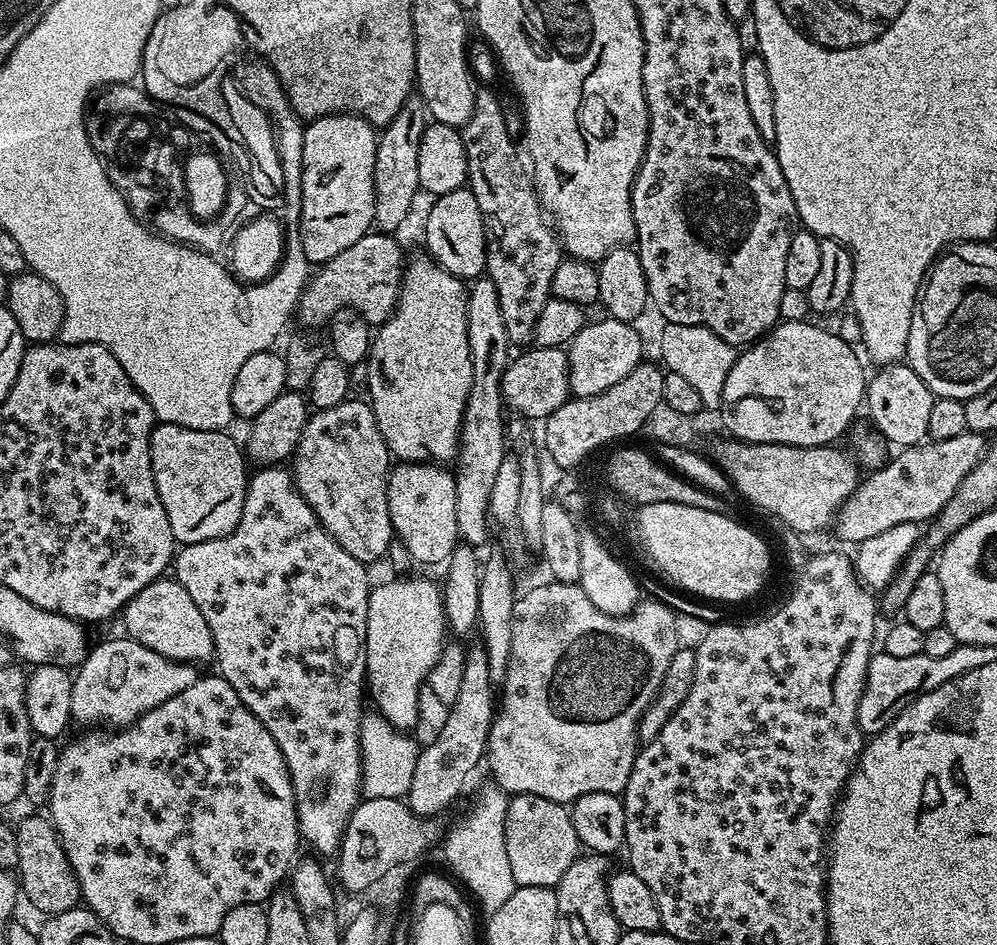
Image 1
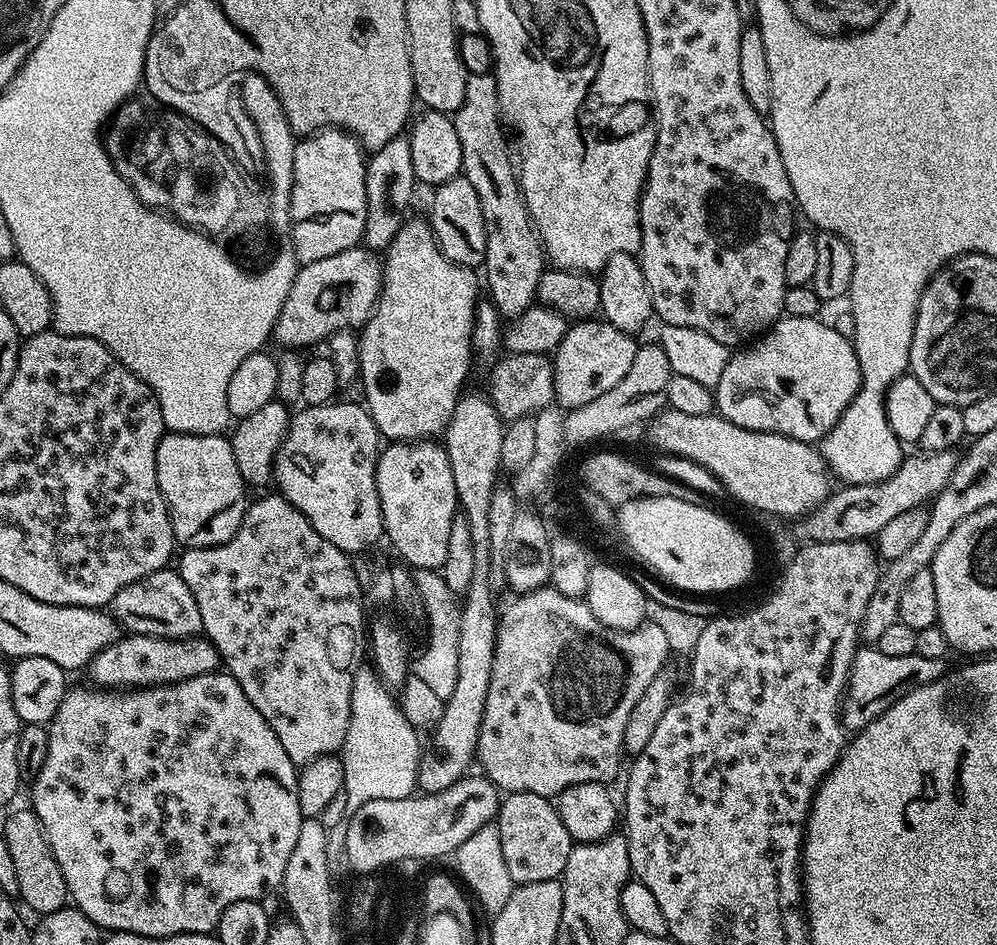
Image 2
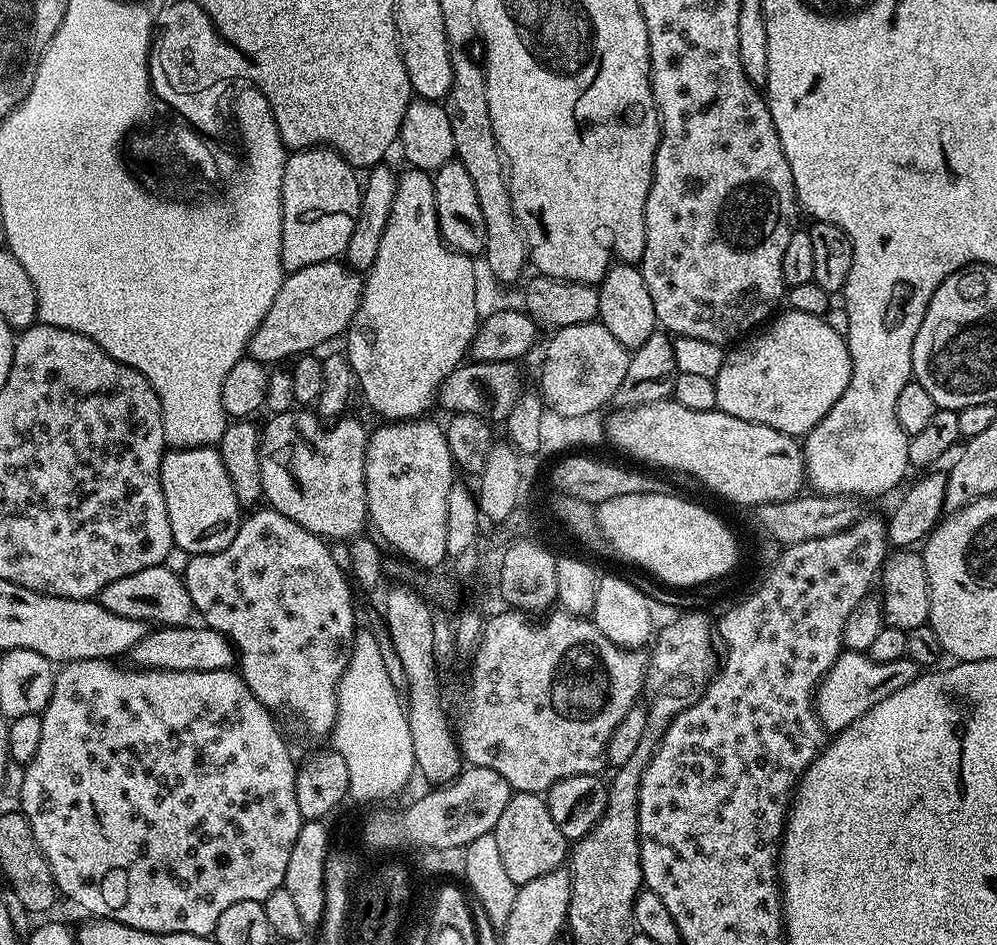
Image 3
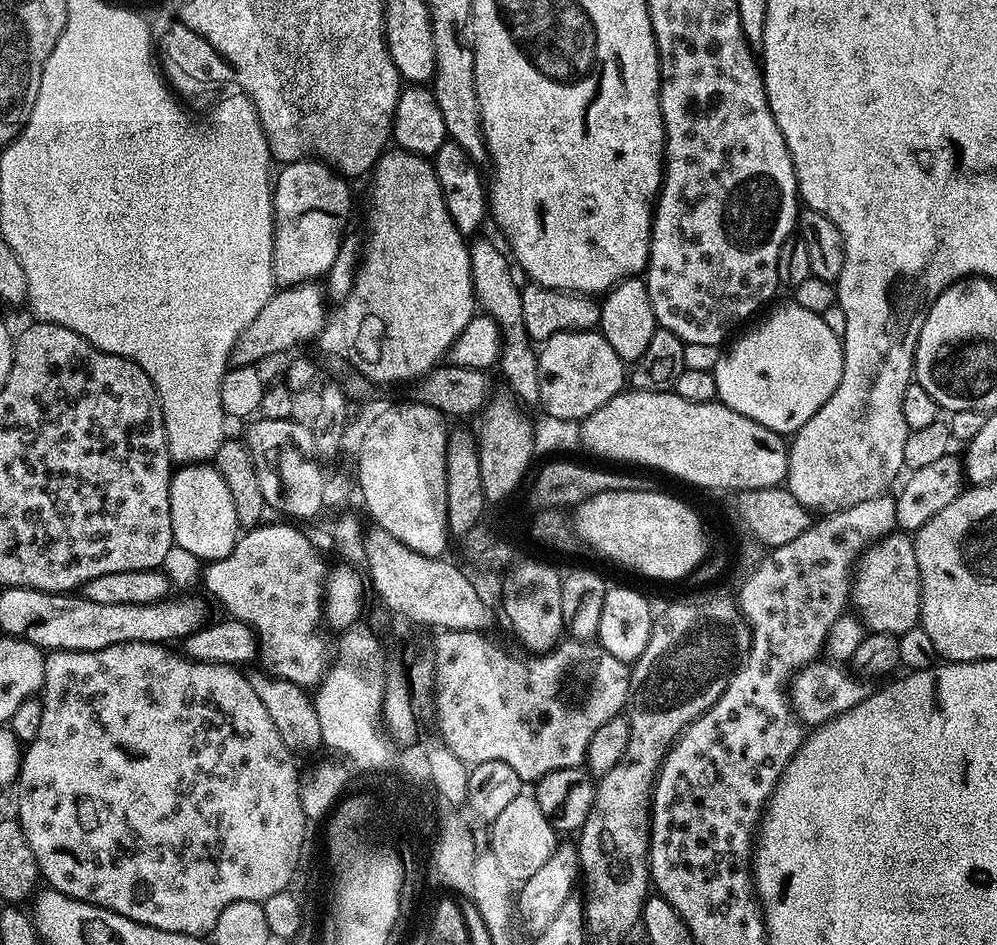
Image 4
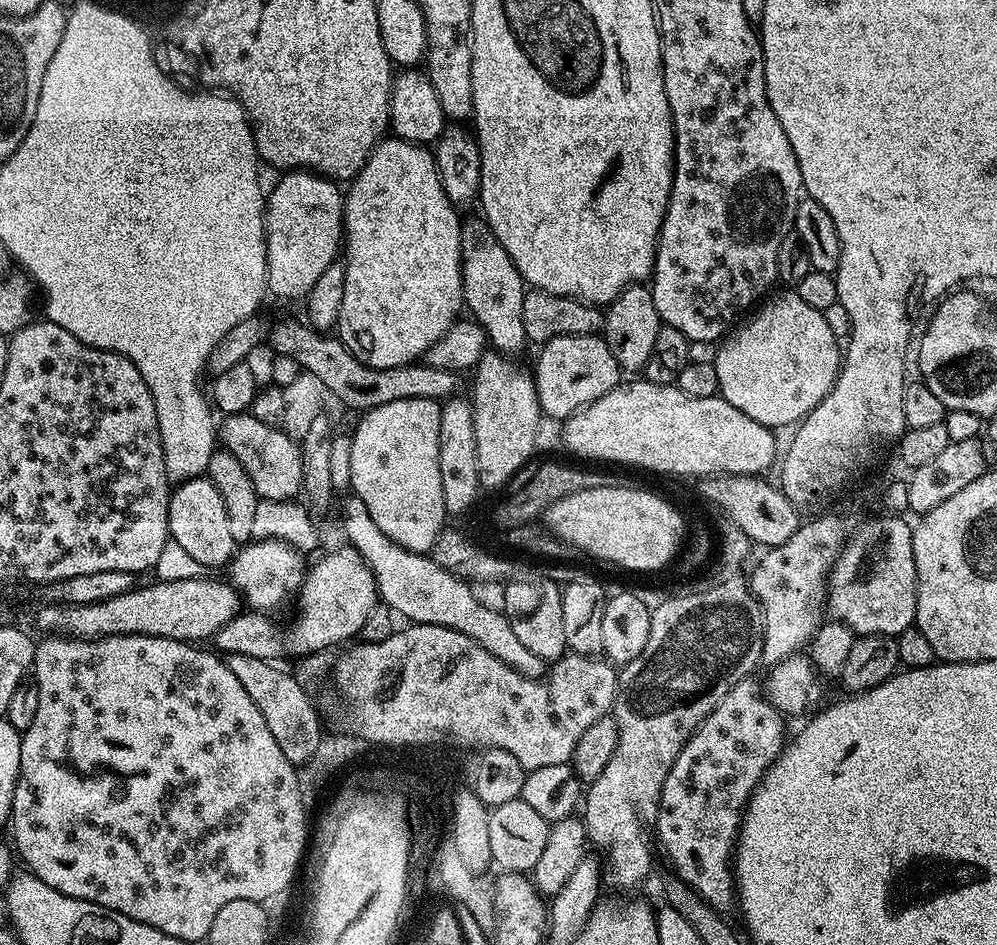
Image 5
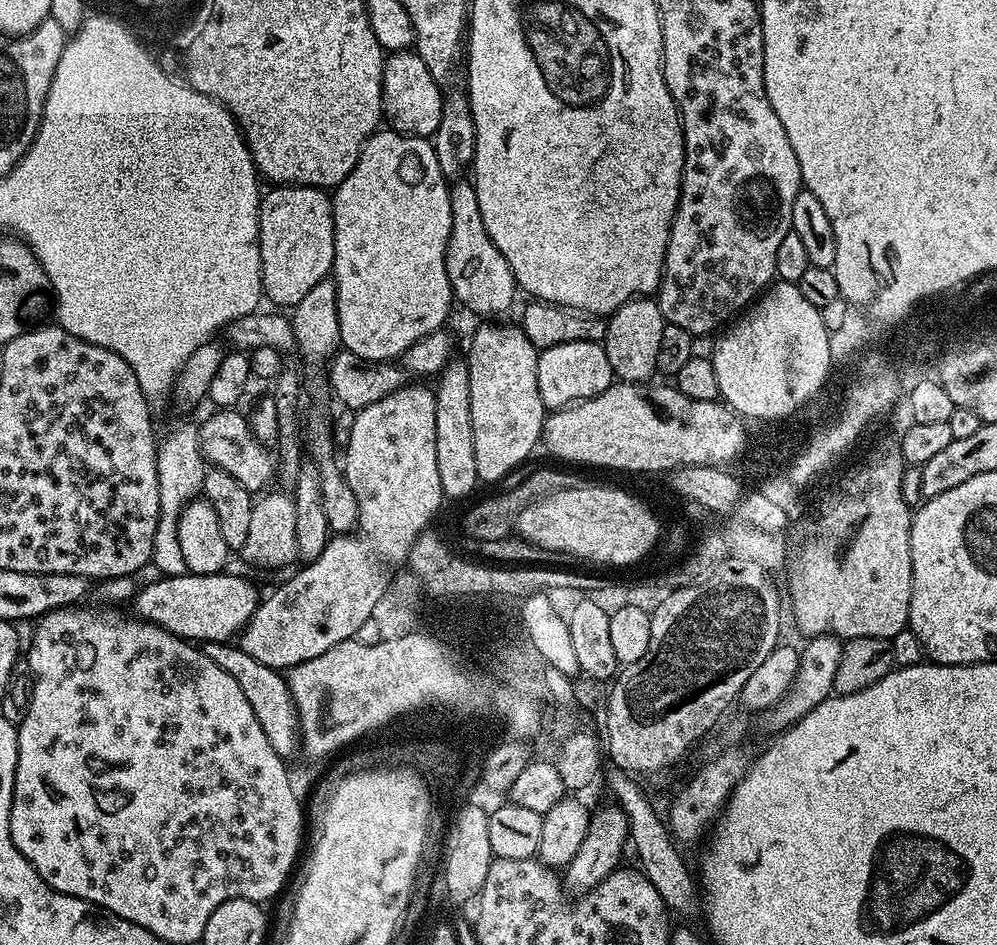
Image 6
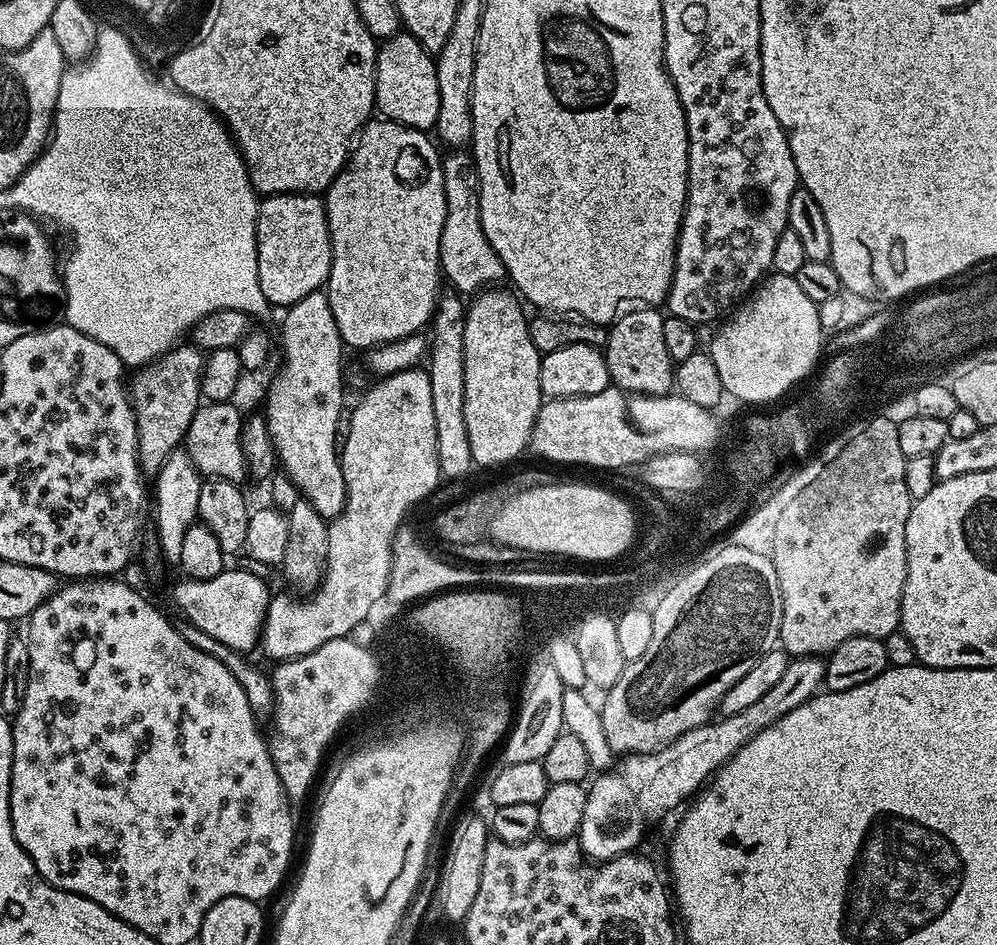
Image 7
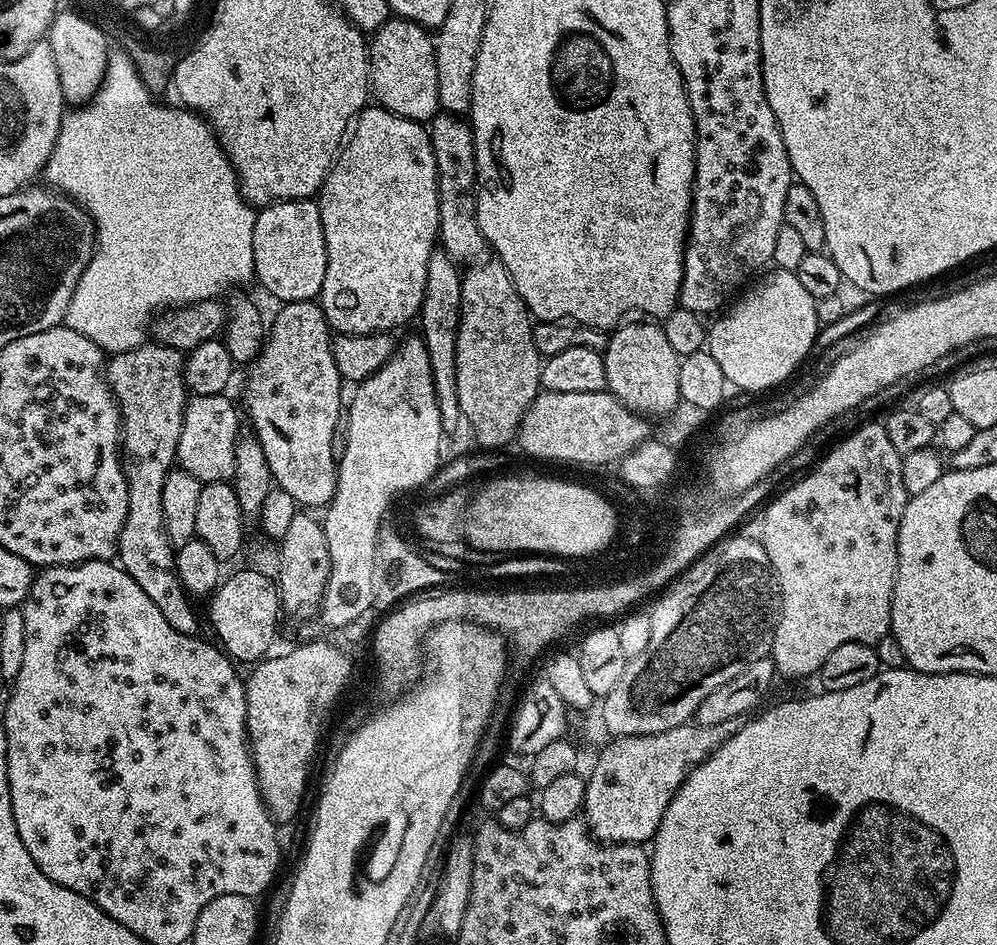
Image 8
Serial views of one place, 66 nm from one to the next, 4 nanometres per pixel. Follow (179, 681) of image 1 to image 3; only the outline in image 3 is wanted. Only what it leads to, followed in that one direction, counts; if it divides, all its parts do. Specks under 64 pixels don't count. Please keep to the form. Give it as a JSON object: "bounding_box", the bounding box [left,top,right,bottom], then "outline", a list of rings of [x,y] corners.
{"bounding_box":[130,626,238,672],"outline":[[[160,626],[143,636],[130,653],[131,663],[137,668],[165,668],[171,672],[213,672],[231,669],[238,657],[232,641],[218,630],[207,626]]]}

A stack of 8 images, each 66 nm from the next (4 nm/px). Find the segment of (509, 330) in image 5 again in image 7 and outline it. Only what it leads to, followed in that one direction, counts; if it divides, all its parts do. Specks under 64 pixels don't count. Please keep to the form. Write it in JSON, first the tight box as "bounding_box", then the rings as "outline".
{"bounding_box":[440,150,505,294],"outline":[[[452,150],[443,157],[444,189],[446,190],[446,222],[442,222],[440,266],[442,276],[461,294],[476,294],[505,279],[504,263],[482,230],[480,179],[476,157],[468,150]]]}

